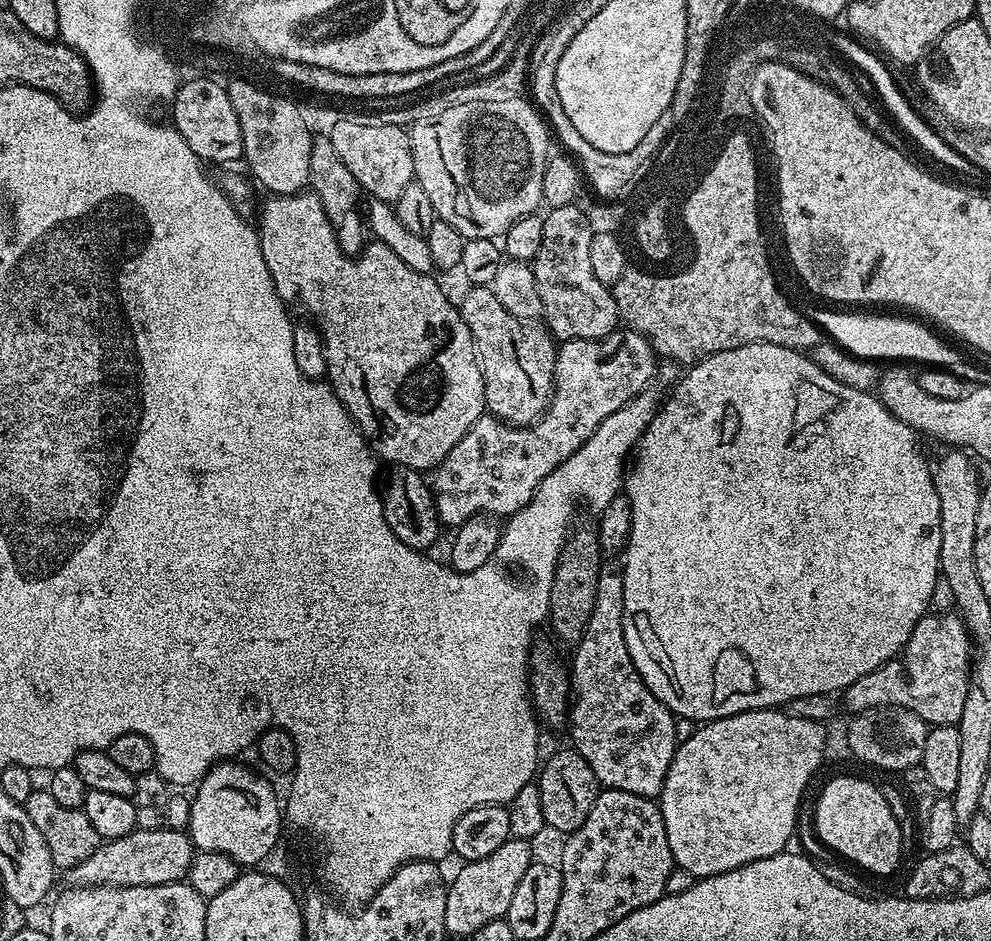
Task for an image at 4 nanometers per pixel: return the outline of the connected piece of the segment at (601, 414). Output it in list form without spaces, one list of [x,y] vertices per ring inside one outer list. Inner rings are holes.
[[[617,330],[597,340],[563,341],[556,350],[554,387],[548,411],[531,426],[506,424],[491,414],[479,416],[474,426],[462,434],[458,446],[454,446],[454,450],[450,450],[450,454],[446,454],[446,458],[435,469],[434,492],[441,525],[448,527],[449,524],[449,529],[455,530],[475,516],[511,518],[526,507],[530,498],[534,498],[540,483],[555,468],[562,466],[570,454],[578,451],[590,434],[594,434],[594,430],[598,430],[598,426],[602,426],[602,422],[614,414],[614,410],[622,410],[626,402],[649,391],[651,384],[648,383],[656,376],[656,363],[658,357],[652,343],[640,332]]]

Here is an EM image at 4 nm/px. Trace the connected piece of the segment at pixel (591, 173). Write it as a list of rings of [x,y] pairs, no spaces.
[[[580,8],[580,12],[571,12],[563,23],[558,24],[548,36],[544,37],[544,40],[541,40],[540,46],[536,49],[535,60],[530,62],[530,96],[532,92],[531,99],[534,101],[535,107],[542,113],[549,129],[554,133],[555,139],[556,136],[560,139],[560,144],[564,147],[561,149],[574,158],[583,179],[594,182],[595,186],[603,192],[603,197],[612,198],[615,192],[620,192],[632,184],[631,176],[636,176],[636,172],[640,172],[640,164],[644,164],[644,160],[648,160],[648,156],[653,156],[652,148],[656,148],[656,144],[660,144],[660,136],[664,136],[664,132],[668,132],[668,124],[672,124],[672,116],[658,118],[658,122],[654,122],[654,126],[650,126],[650,130],[646,130],[642,142],[638,142],[638,146],[634,146],[634,150],[626,150],[622,154],[606,154],[606,150],[598,150],[598,146],[590,146],[590,142],[586,142],[586,138],[582,138],[582,134],[578,134],[574,122],[570,122],[570,118],[566,118],[566,114],[562,110],[562,98],[558,98],[556,79],[558,78],[558,62],[562,58],[562,54],[566,54],[566,46],[570,46],[570,42],[574,42],[574,34],[578,34],[578,30],[582,30],[582,26],[586,26],[588,12],[592,12],[592,8]]]

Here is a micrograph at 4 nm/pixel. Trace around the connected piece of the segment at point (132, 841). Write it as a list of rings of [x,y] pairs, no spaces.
[[[167,826],[162,828],[137,828],[135,832],[126,834],[122,838],[101,843],[100,848],[98,850],[94,850],[94,854],[90,854],[90,858],[86,858],[86,862],[82,862],[78,866],[67,869],[66,876],[69,876],[69,878],[72,879],[71,883],[73,885],[83,886],[85,888],[125,888],[126,886],[162,886],[163,884],[179,884],[185,879],[185,877],[187,877],[193,855],[194,845],[192,837],[188,835],[187,831],[177,830]]]

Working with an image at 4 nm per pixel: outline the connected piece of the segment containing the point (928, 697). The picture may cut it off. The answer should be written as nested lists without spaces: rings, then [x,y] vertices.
[[[955,611],[925,614],[900,655],[854,681],[844,689],[842,699],[852,714],[875,708],[901,708],[918,714],[929,726],[959,725],[972,677],[973,651],[968,628]]]

